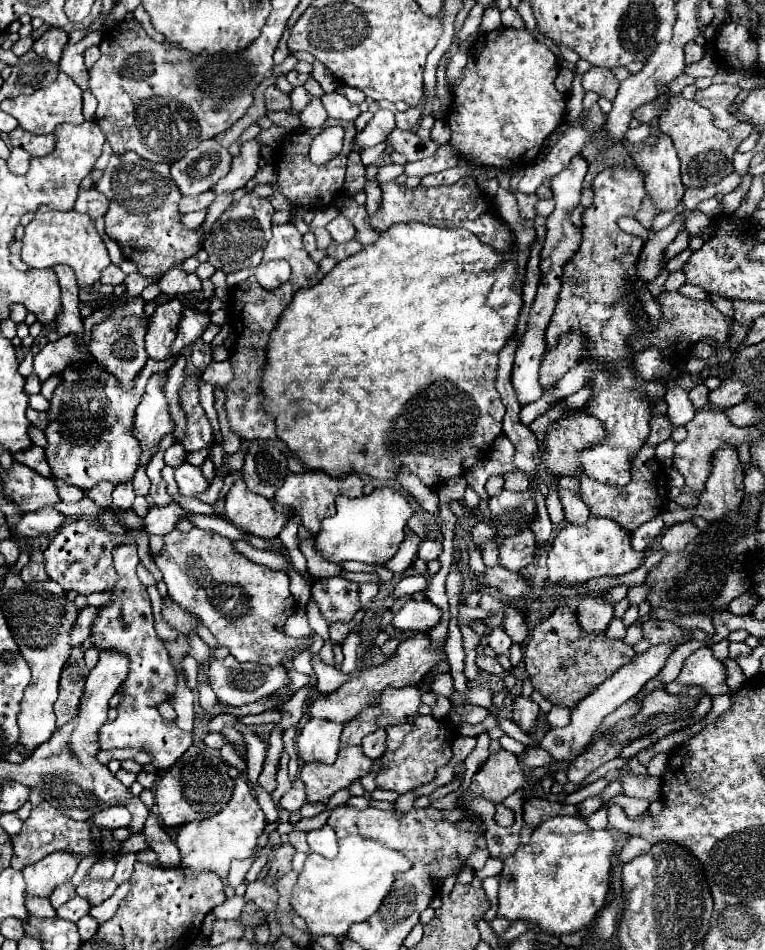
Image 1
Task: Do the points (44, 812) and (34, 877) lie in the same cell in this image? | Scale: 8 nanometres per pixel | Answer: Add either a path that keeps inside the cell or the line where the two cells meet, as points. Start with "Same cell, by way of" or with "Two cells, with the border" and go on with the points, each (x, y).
Two cells, with the border (22, 872), (27, 865), (36, 863), (40, 861), (40, 858), (46, 857), (55, 851), (70, 851), (81, 859)

